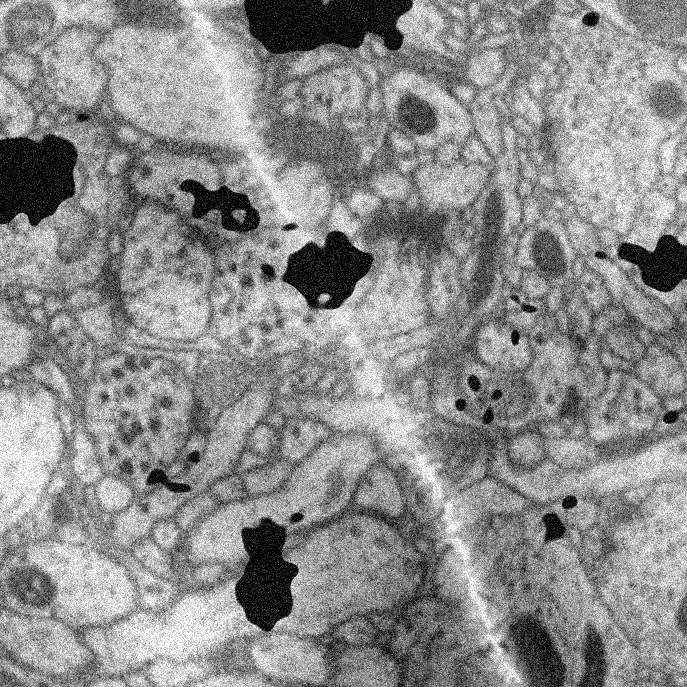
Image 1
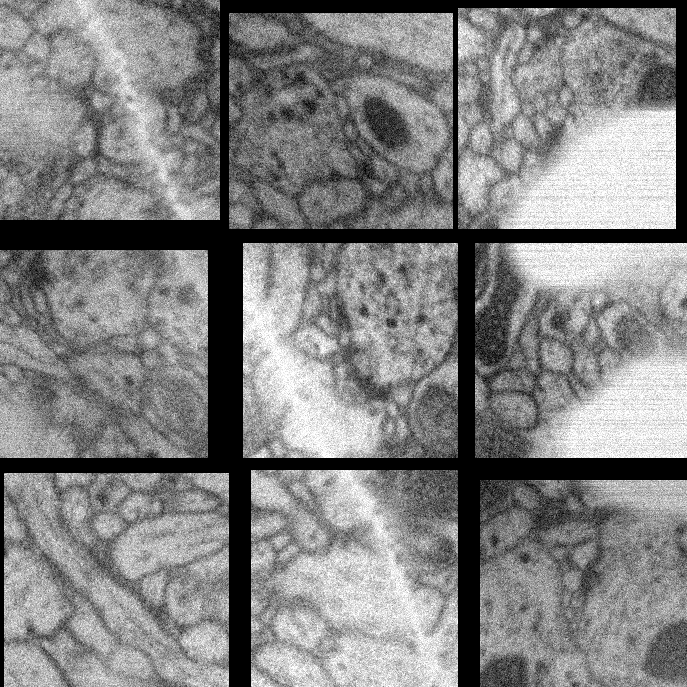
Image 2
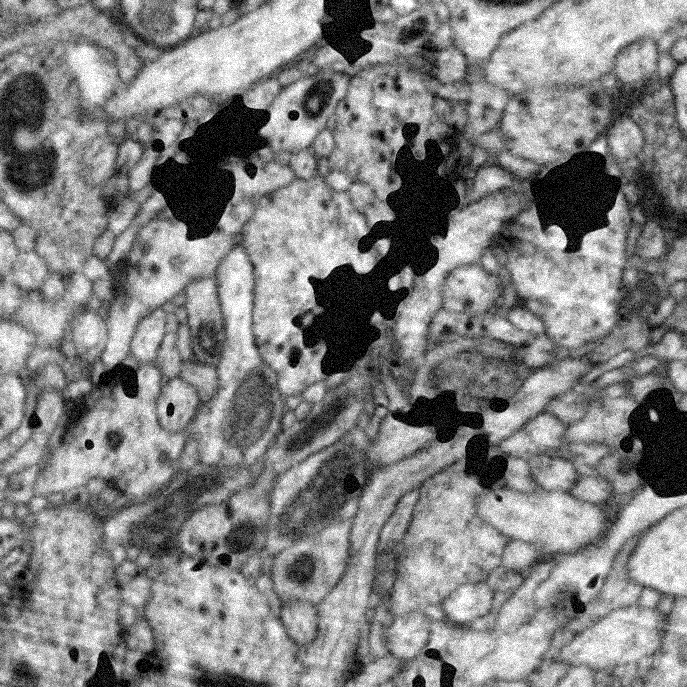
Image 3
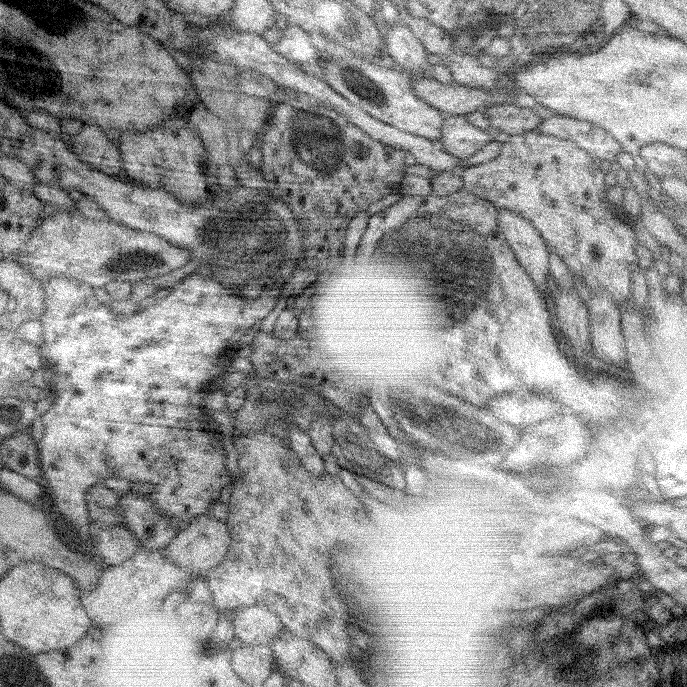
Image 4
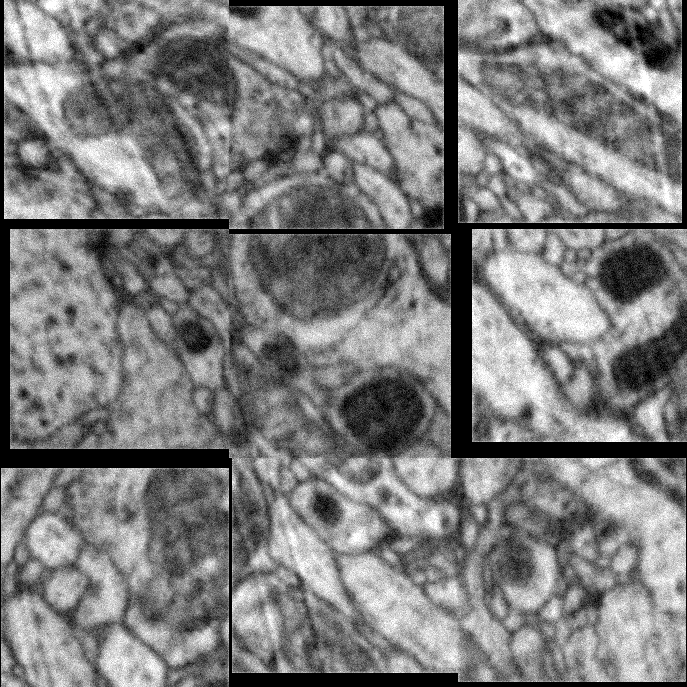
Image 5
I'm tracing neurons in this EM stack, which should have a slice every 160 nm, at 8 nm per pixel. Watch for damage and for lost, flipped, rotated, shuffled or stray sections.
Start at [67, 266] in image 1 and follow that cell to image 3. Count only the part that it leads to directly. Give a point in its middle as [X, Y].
[679, 187]

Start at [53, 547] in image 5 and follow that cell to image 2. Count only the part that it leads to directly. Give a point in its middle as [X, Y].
[206, 641]

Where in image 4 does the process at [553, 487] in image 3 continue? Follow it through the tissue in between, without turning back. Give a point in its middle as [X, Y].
[155, 529]

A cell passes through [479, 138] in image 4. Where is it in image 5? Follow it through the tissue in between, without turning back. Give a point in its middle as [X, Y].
[346, 116]

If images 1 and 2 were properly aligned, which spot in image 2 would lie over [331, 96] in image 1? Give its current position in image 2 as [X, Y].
[302, 108]

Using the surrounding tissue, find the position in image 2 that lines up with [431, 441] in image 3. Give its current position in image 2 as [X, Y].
[276, 486]

